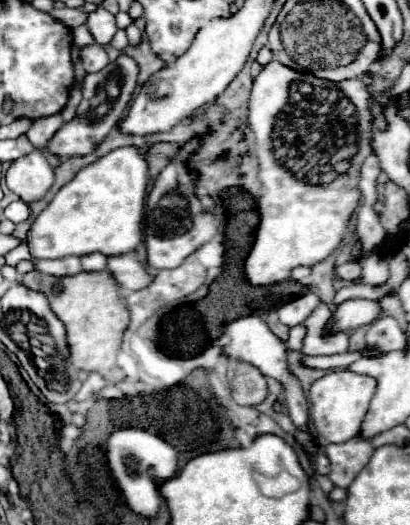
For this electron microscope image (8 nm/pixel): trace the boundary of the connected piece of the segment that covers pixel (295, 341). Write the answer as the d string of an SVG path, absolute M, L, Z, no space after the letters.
M293 326L289 332L287 348L289 350L301 350L303 348L303 338L305 338L305 328L303 326Z

